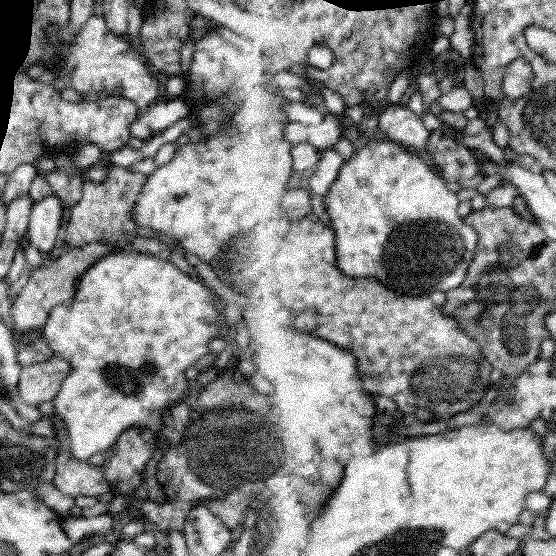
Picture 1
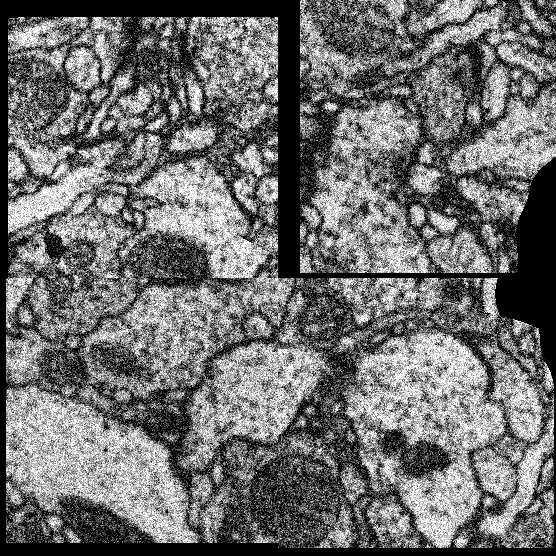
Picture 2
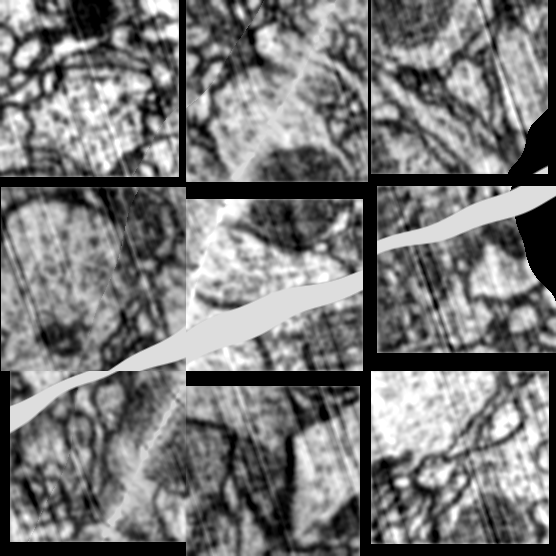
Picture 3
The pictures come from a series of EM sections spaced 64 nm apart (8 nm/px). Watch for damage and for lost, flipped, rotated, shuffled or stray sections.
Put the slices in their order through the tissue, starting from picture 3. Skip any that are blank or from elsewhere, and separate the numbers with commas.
3, 1, 2

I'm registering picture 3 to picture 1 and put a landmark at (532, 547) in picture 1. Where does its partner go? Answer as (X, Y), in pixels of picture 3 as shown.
(474, 454)

